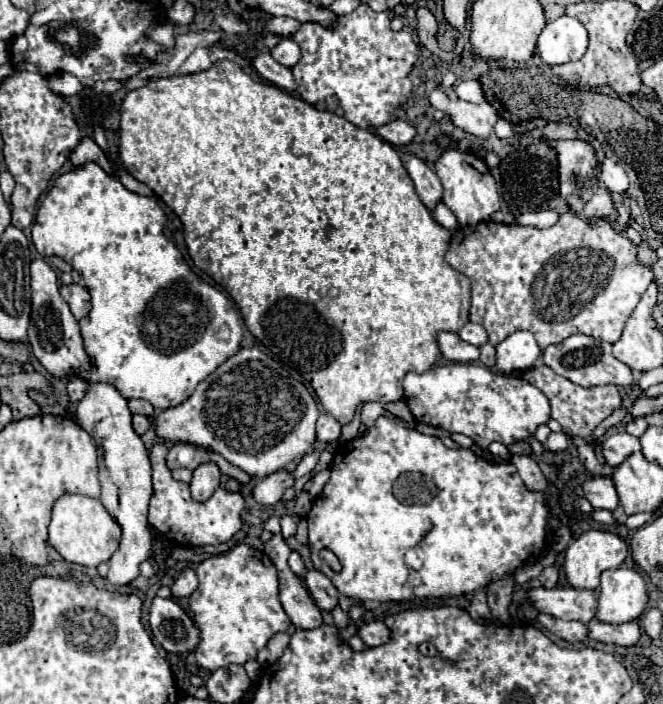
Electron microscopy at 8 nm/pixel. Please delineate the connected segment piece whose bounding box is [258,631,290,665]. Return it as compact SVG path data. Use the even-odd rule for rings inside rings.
M286 631L272 635L272 639L270 639L270 641L266 643L266 647L260 651L258 663L260 663L260 665L270 665L270 663L278 661L280 655L282 655L282 651L286 649L286 643L288 643L288 641L290 641L290 635L288 635Z

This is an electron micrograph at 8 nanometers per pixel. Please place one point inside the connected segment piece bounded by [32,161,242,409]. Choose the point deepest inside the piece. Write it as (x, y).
(150, 333)

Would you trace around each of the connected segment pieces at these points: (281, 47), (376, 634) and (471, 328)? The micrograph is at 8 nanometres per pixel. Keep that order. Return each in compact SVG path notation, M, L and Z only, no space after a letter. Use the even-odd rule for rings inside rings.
M282 39L274 49L270 49L270 55L286 67L294 67L300 61L300 47L292 39Z
M374 621L374 623L366 623L358 629L358 635L362 637L362 641L368 645L368 647L376 647L376 645L382 645L382 643L388 643L390 639L390 629L386 627L386 623L382 621Z
M466 323L466 325L458 331L458 335L460 335L462 341L466 341L466 343L470 343L470 345L476 345L476 347L480 347L480 345L484 345L484 343L488 341L484 327L482 327L482 325L476 325L476 323Z

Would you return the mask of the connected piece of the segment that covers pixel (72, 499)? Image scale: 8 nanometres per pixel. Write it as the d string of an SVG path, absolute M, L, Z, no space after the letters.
M64 493L52 505L48 541L68 563L76 563L82 567L98 567L100 563L106 563L118 549L120 525L114 521L114 517L104 509L104 505L98 499L84 497L78 493Z

